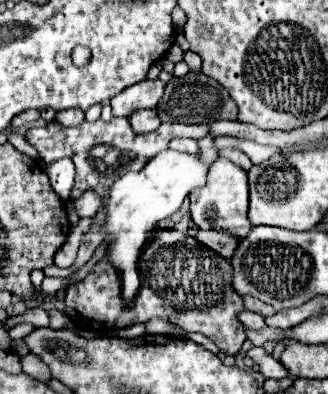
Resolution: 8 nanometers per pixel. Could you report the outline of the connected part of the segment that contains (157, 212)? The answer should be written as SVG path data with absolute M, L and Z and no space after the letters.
M164 150L156 154L140 172L126 172L112 184L106 202L106 222L102 226L104 258L120 272L122 297L126 306L132 306L140 286L138 256L148 236L154 232L160 220L174 214L182 206L184 198L194 188L200 188L204 184L206 170L208 166L202 164L198 156Z

